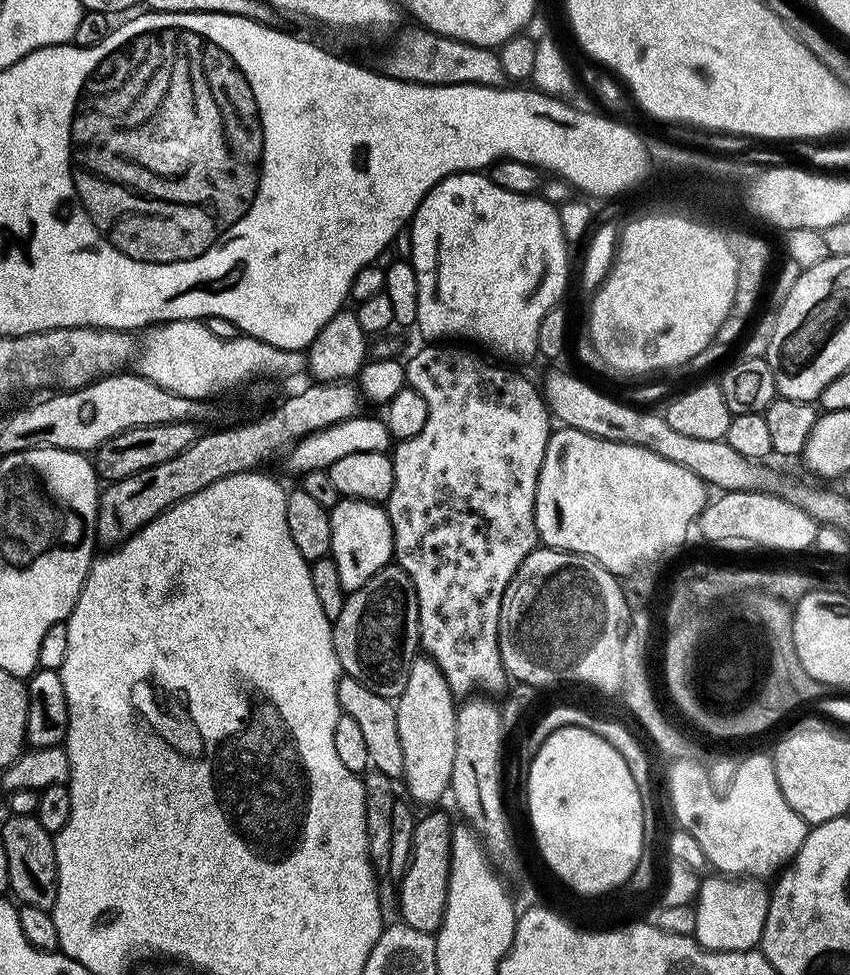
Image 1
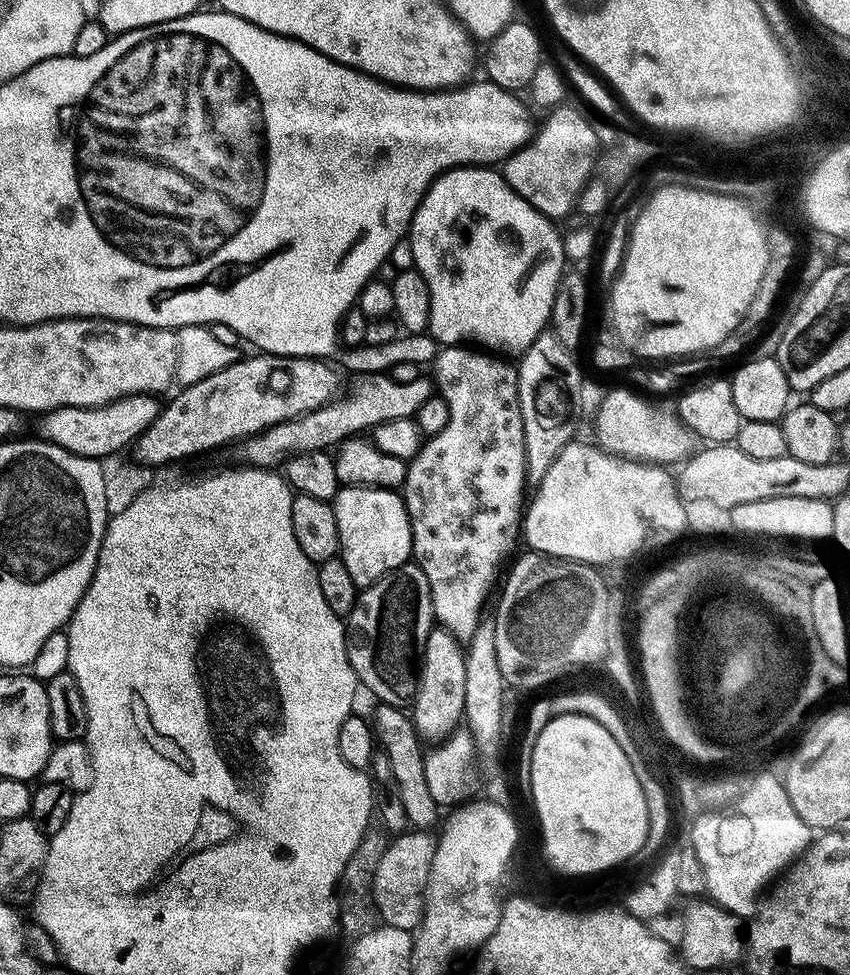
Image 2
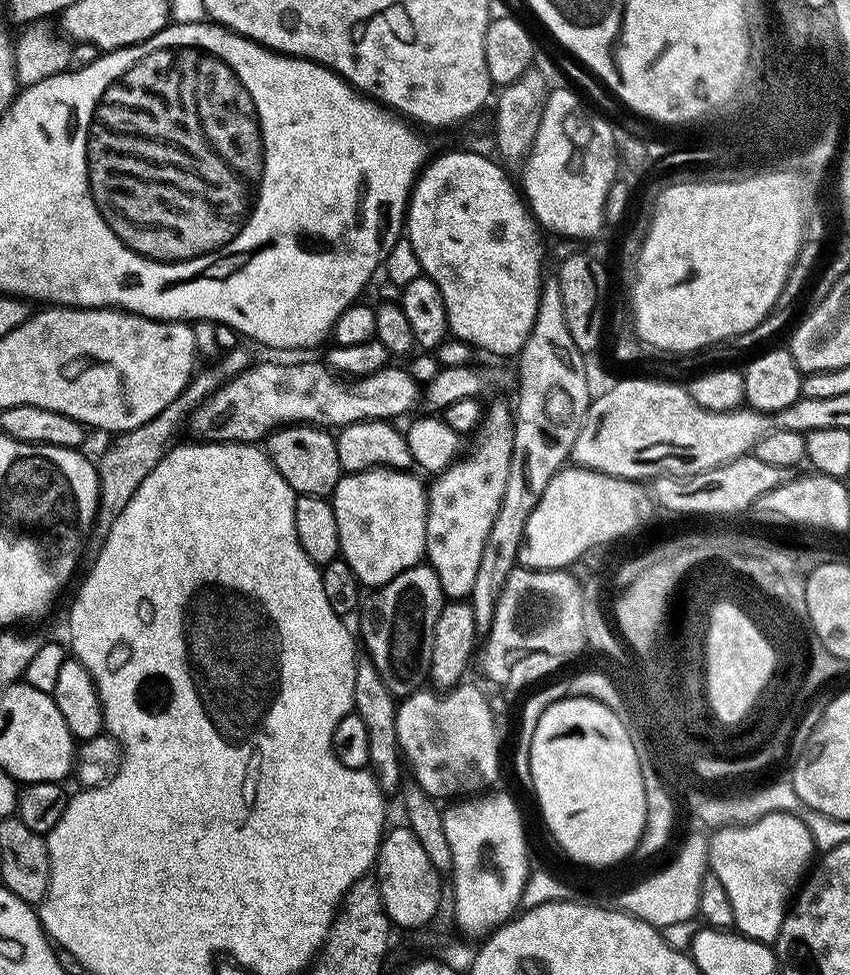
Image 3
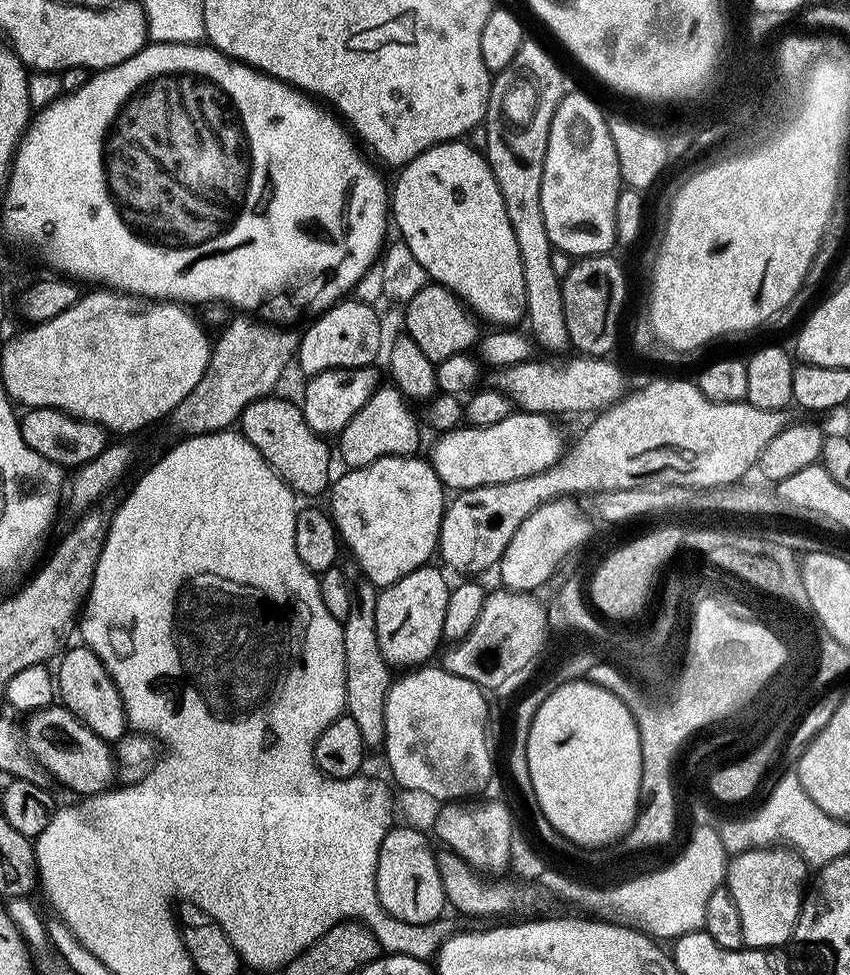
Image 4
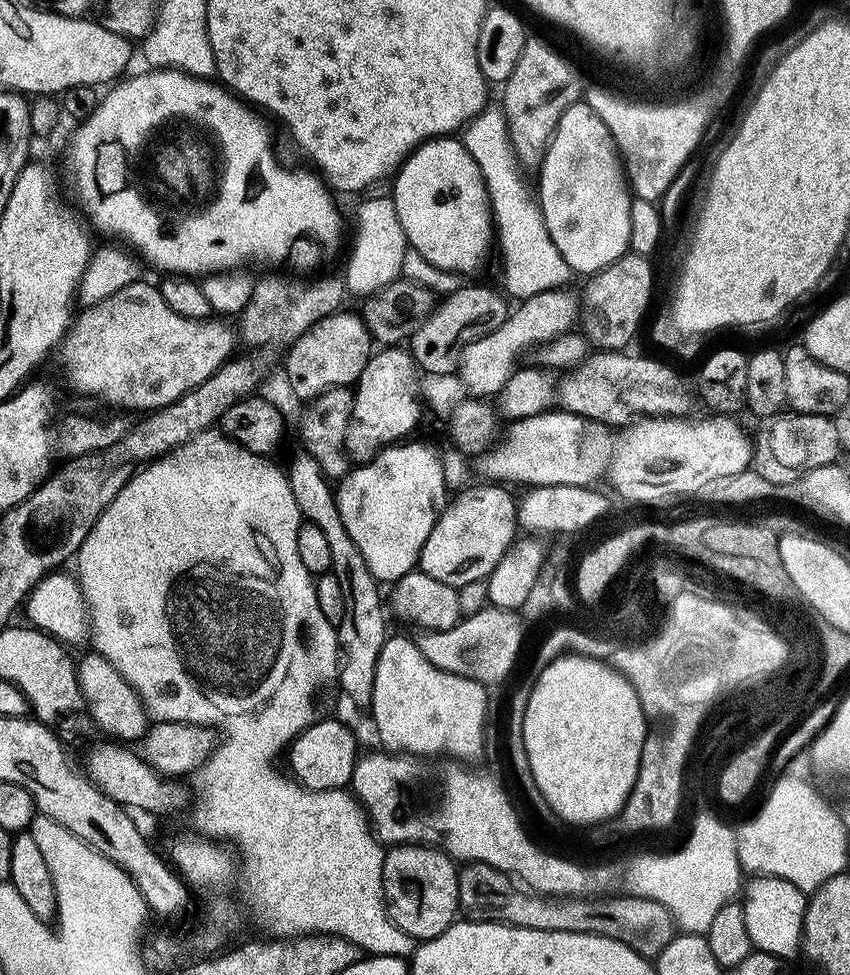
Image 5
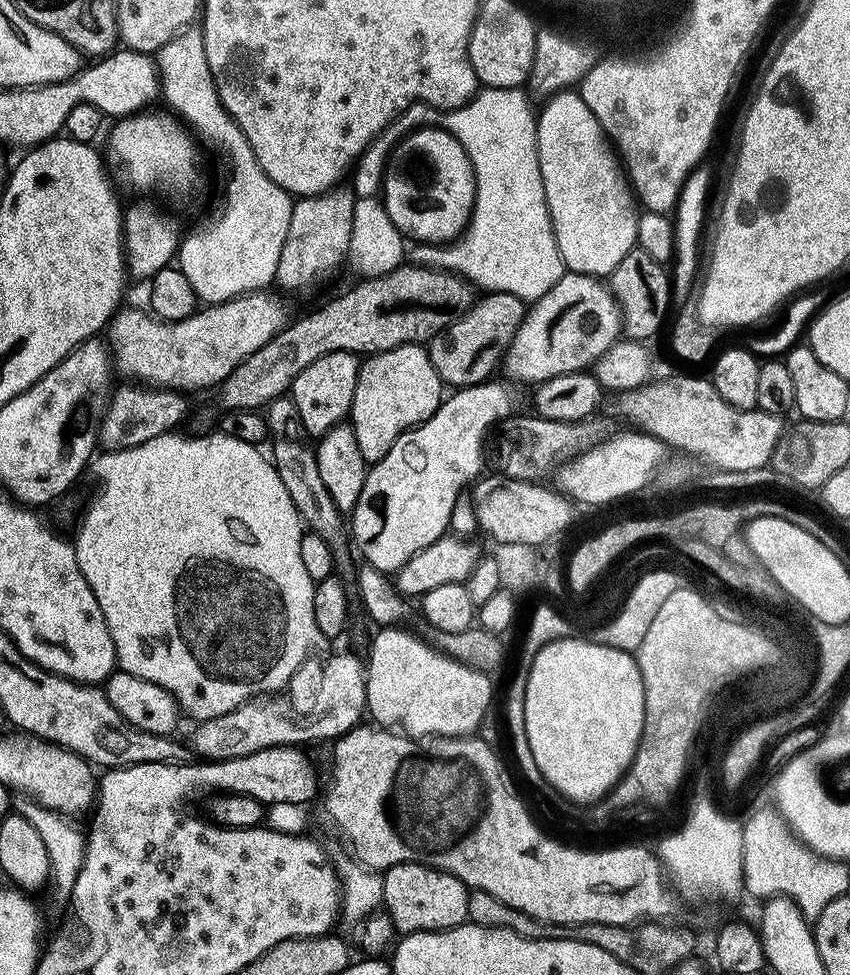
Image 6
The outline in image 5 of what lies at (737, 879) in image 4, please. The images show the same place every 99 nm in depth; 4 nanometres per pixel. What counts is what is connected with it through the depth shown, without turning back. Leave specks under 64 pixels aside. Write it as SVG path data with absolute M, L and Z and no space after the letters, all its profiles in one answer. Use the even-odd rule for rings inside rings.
M756 876L749 879L742 892L746 914L746 930L750 930L753 945L772 956L789 958L801 951L804 935L804 911L808 909L806 893L777 876Z

